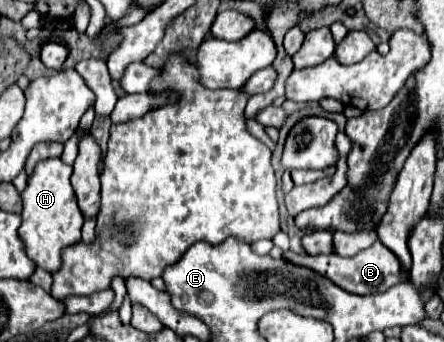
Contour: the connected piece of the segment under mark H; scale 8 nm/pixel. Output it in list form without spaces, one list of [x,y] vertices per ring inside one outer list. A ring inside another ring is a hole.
[[[49,158],[45,162],[39,162],[35,166],[35,172],[33,176],[29,178],[29,184],[27,188],[23,190],[21,198],[23,198],[23,224],[19,228],[19,234],[21,238],[25,238],[25,248],[27,248],[27,256],[43,270],[49,270],[49,272],[55,272],[61,268],[61,250],[71,246],[71,244],[77,244],[81,242],[81,226],[83,226],[83,214],[77,206],[77,198],[75,198],[75,192],[71,188],[71,178],[73,174],[73,168],[69,164],[65,164],[61,158]]]

